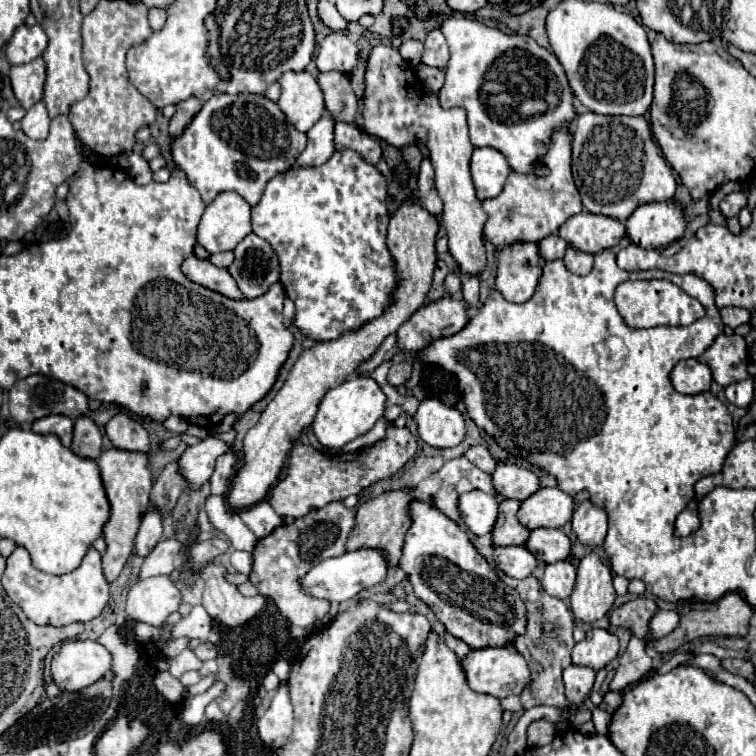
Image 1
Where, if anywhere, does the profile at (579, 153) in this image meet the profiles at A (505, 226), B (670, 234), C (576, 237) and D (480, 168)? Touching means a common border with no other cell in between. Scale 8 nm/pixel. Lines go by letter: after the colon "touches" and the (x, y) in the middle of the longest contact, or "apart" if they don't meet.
A: touches (571, 170)
B: touches (645, 204)
C: touches (605, 215)
D: apart

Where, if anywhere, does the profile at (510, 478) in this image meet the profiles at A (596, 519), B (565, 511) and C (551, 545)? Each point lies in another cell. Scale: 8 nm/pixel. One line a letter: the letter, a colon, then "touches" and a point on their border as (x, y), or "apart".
A: apart
B: touches (531, 495)
C: apart

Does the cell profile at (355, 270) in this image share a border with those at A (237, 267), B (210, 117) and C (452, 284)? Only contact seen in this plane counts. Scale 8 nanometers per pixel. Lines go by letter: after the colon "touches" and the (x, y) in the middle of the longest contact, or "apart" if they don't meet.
A: touches (273, 252)
B: touches (269, 180)
C: apart

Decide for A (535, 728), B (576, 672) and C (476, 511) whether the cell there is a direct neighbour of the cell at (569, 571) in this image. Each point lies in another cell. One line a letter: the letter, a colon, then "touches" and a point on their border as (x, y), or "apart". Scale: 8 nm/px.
A: apart
B: apart
C: apart

